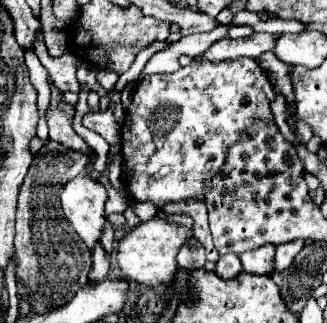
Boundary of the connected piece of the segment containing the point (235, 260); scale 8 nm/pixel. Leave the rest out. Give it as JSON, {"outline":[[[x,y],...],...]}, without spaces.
{"outline":[[[226,254],[216,262],[216,268],[214,268],[214,274],[218,274],[222,280],[232,280],[240,272],[242,272],[242,264],[236,254]]]}

